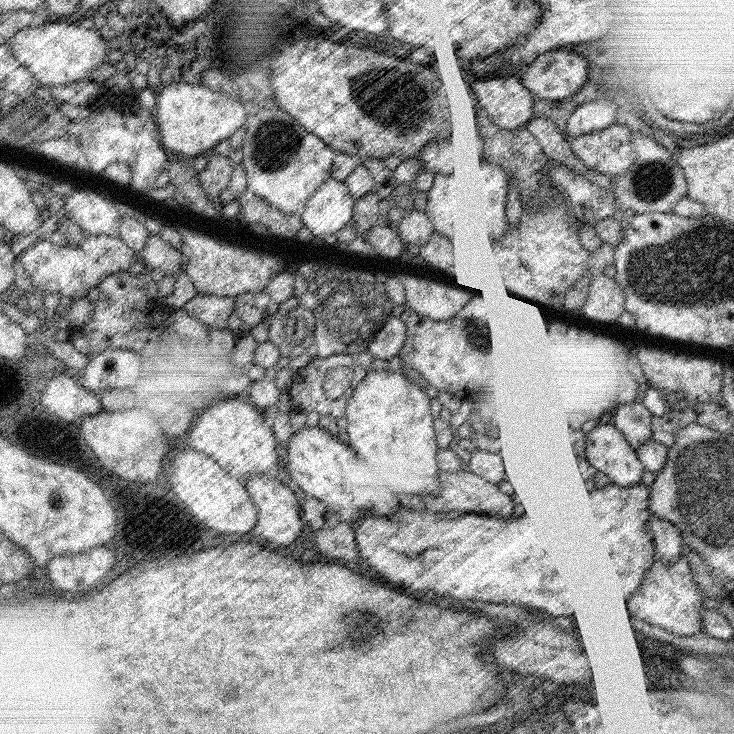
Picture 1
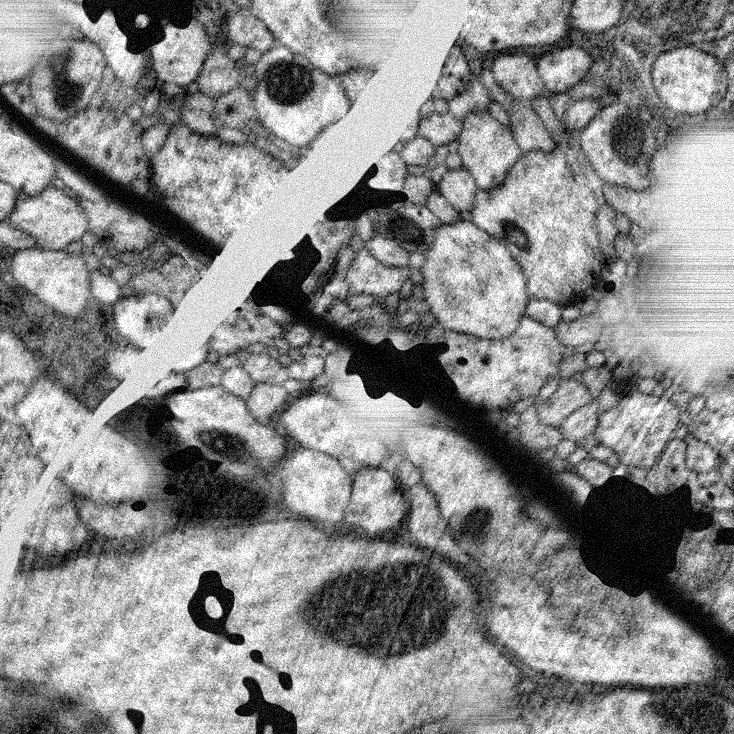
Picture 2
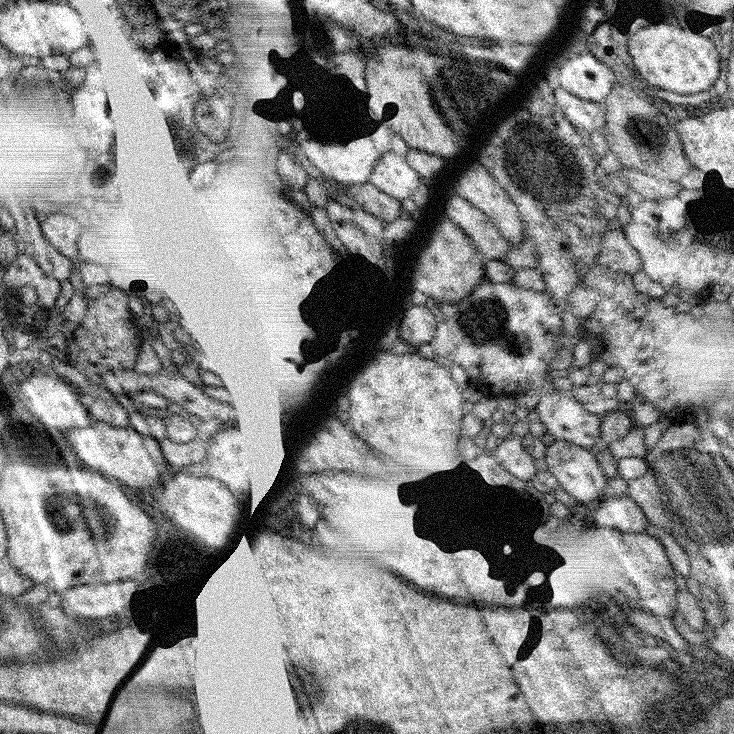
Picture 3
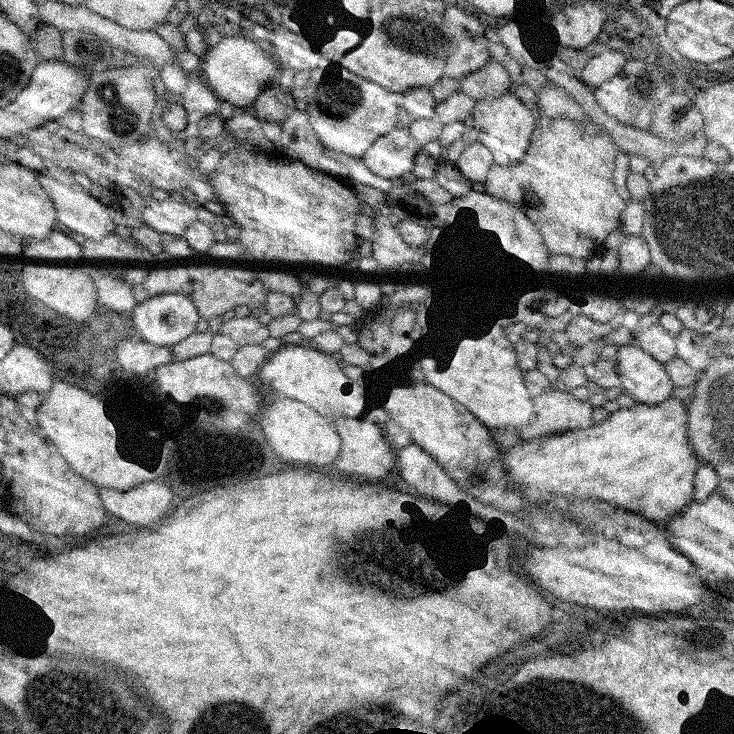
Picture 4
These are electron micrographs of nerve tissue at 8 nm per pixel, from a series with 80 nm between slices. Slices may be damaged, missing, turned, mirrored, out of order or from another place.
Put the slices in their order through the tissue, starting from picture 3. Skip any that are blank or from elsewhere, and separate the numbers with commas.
3, 1, 4, 2

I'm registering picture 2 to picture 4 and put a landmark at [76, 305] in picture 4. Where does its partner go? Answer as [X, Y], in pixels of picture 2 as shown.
[63, 295]

